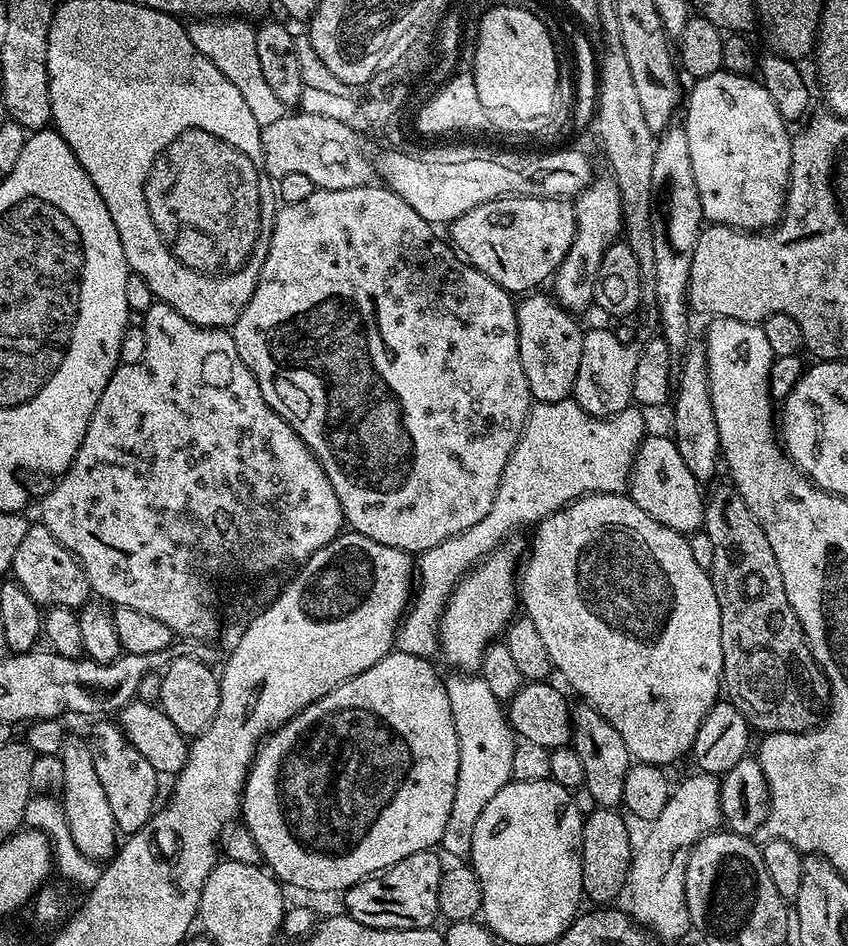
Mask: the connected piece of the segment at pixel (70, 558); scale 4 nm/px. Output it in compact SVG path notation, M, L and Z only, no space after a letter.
M39 522L29 523L26 534L18 546L18 551L14 553L11 575L16 583L22 586L22 590L26 590L26 594L30 594L30 598L41 606L79 610L89 603L90 597L93 595L84 568L76 560L76 556L70 554L70 550L66 550L66 546L62 546L62 542L58 542L58 538L54 538L54 534L50 534L50 530L46 530L46 526Z

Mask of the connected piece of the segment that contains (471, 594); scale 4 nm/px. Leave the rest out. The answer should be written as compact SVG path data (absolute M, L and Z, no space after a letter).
M501 546L484 557L471 572L466 573L456 583L440 619L439 655L445 656L456 667L453 669L457 673L479 673L486 650L517 615L518 584L514 579L517 572L518 560L516 564L515 554L508 546Z

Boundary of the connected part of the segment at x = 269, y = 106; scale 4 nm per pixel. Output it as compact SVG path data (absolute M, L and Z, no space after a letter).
M196 18L187 25L187 30L198 54L206 54L206 58L210 58L210 62L214 62L214 66L222 70L222 75L240 91L250 114L254 114L254 122L258 122L261 129L285 116L286 106L266 83L258 63L258 50L254 47L256 28L247 23L249 21L244 18Z

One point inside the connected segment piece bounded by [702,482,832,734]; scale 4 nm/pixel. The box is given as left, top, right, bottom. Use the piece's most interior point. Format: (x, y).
(770, 676)

